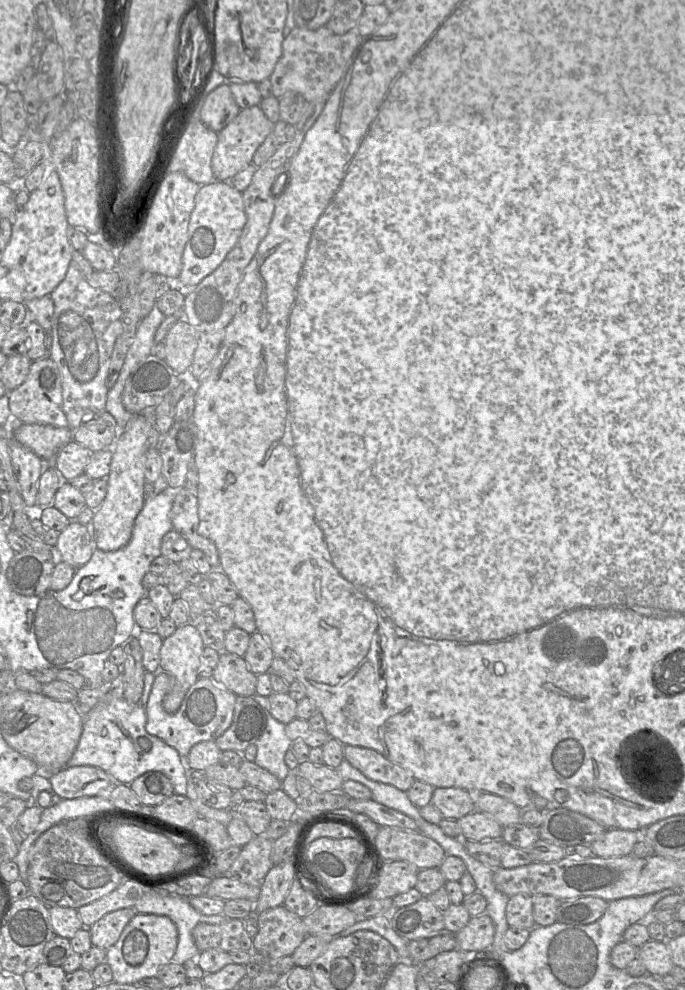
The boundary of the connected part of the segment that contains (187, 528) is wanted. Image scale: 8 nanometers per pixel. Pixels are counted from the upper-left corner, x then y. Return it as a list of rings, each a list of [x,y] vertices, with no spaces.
[[[181,487],[174,498],[170,519],[173,530],[179,532],[193,549],[201,550],[213,568],[221,568],[215,544],[198,532],[200,520],[197,493]]]

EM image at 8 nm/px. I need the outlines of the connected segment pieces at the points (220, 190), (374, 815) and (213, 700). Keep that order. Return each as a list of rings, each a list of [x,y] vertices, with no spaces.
[[[214,180],[200,185],[195,197],[194,209],[188,225],[187,241],[182,254],[181,272],[175,281],[183,289],[191,289],[211,274],[225,259],[238,242],[247,222],[242,192],[236,190],[229,181]]]
[[[350,799],[345,808],[353,813],[368,816],[380,826],[395,827],[413,832],[419,831],[416,822],[411,817],[374,800]]]
[[[158,671],[145,706],[146,731],[176,749],[186,764],[190,749],[194,745],[215,740],[230,727],[237,696],[211,678],[199,678],[186,692],[179,709],[169,714],[163,709],[162,701],[172,687],[173,678],[164,671]]]

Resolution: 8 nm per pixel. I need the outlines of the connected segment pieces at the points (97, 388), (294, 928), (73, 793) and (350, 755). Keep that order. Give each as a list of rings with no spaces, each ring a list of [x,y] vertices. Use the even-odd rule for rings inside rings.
[[[71,261],[65,278],[50,294],[54,302],[51,335],[47,334],[47,354],[57,365],[62,379],[62,408],[70,429],[105,410],[110,358],[122,331],[122,307],[114,295],[92,287]]]
[[[278,906],[256,914],[258,932],[253,938],[254,952],[268,959],[279,959],[291,956],[306,938],[306,928],[303,918],[289,911],[284,906]]]
[[[65,766],[50,775],[50,782],[53,791],[60,799],[76,799],[106,794],[113,785],[117,785],[105,771],[93,766]]]
[[[344,745],[344,757],[367,778],[408,791],[416,781],[412,773],[371,748]]]

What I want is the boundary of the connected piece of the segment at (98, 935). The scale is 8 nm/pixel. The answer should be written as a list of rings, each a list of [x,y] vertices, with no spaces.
[[[123,908],[103,916],[89,928],[92,945],[104,950],[113,946],[136,914],[134,908]]]

